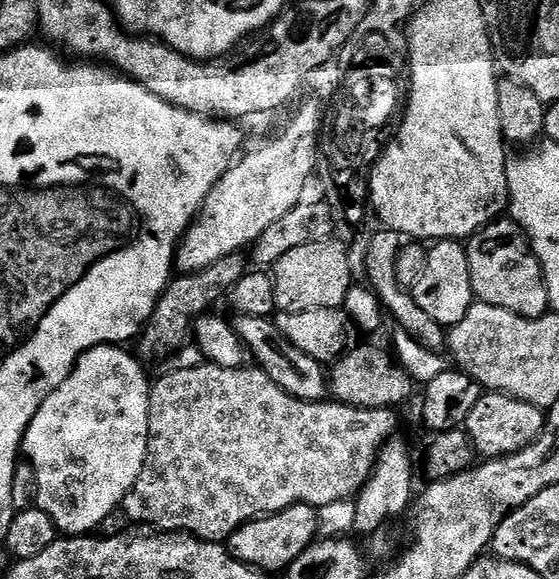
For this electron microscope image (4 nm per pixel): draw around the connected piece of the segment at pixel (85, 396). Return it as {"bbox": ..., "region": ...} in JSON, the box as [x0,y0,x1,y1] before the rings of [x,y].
{"bbox":[20,345,142,539],"region":[[[101,345],[85,353],[61,386],[47,395],[21,434],[20,452],[33,468],[37,505],[53,520],[54,527],[61,532],[58,534],[69,539],[97,531],[107,515],[118,512],[135,480],[134,474],[129,474],[129,428],[133,421],[125,414],[125,408],[137,397],[142,366],[134,354],[133,358],[125,351],[115,345]]]}

